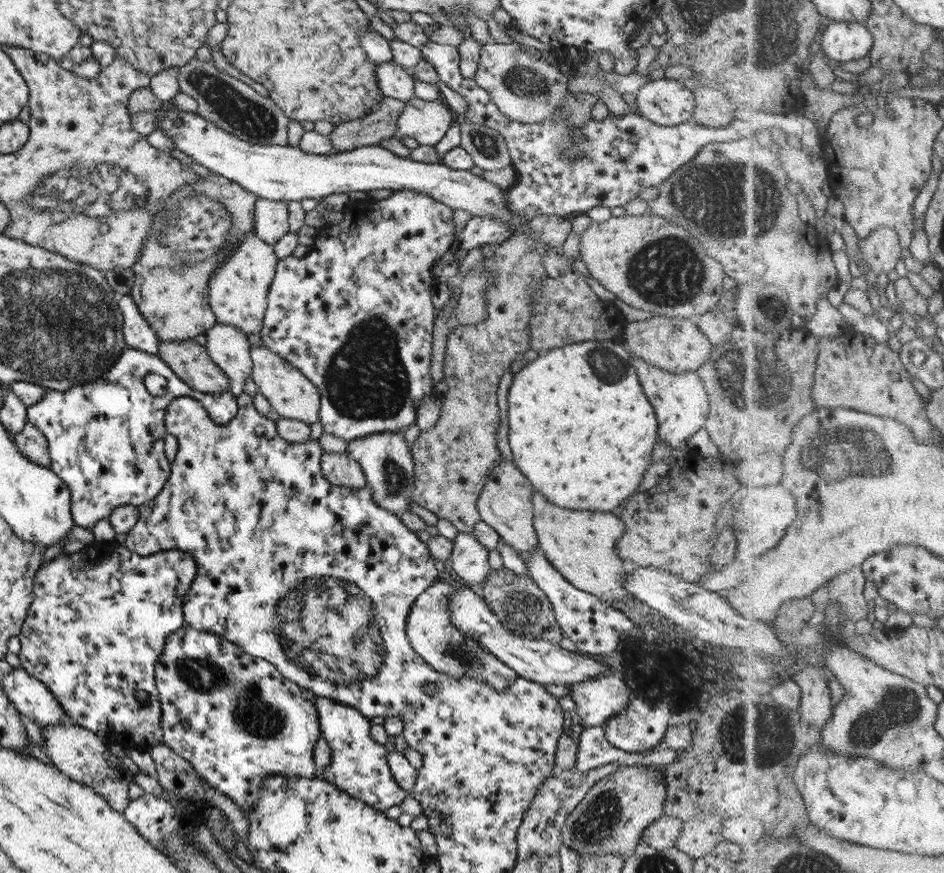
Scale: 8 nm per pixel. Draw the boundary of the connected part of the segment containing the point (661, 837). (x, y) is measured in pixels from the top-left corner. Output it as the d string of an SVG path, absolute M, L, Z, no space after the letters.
M663 814L645 828L640 842L657 851L671 849L680 833L682 823L683 820L677 816L672 817Z

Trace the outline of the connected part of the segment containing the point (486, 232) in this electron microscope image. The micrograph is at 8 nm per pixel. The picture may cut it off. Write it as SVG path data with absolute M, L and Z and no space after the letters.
M473 215L457 236L458 246L463 250L484 244L498 245L511 236L511 230L491 217Z

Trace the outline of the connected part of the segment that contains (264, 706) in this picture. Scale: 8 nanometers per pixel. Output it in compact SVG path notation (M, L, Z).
M184 625L173 634L169 634L163 645L161 654L156 660L154 668L154 683L159 695L162 730L162 744L168 746L177 756L186 760L196 773L213 789L226 796L233 804L238 806L242 812L252 808L253 794L259 794L259 786L262 780L270 773L285 776L286 778L314 778L317 775L317 766L313 762L313 746L321 736L319 723L317 722L317 711L313 702L305 700L301 696L301 690L293 682L283 678L281 673L270 663L262 658L255 658L245 654L237 645L217 637L209 632L193 630L191 626Z

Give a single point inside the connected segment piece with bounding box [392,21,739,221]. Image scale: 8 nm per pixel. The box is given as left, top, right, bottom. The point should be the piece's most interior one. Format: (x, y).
(606, 162)

